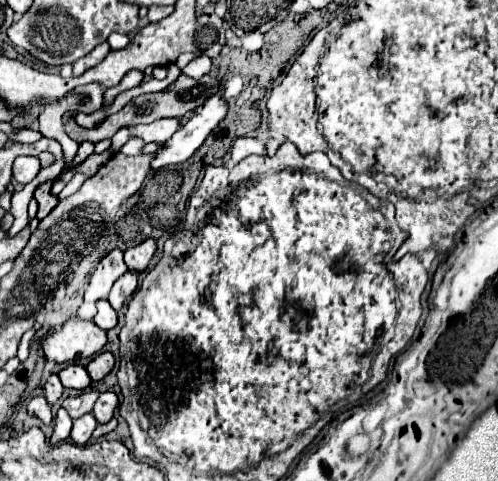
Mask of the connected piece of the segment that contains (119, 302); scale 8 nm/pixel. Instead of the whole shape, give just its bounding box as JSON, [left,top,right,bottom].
[107,272,139,310]

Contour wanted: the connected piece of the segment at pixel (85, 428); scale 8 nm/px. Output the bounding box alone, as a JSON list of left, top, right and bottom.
[71,414,97,446]

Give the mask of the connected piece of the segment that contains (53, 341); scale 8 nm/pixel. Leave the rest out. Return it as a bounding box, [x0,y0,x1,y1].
[43,320,107,362]

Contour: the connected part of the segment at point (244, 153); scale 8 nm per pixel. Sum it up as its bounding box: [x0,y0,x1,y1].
[231,138,265,164]

